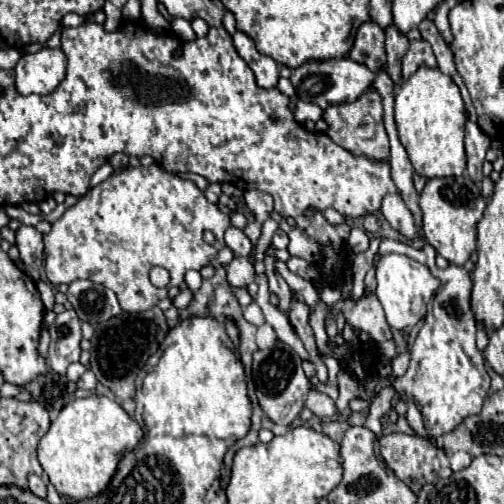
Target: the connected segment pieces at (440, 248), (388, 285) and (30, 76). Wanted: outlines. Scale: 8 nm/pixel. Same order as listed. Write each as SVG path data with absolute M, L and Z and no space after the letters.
M468 175L428 179L420 193L420 209L428 245L432 245L448 263L464 265L476 249L476 225L486 209L486 201L480 195L478 185L474 185Z
M388 253L378 259L376 281L378 281L376 297L386 313L386 321L392 329L400 329L400 331L414 327L426 315L426 303L432 299L438 287L438 281L432 277L426 265L406 255L396 255L396 253Z
M50 47L38 51L38 53L26 53L20 57L18 65L14 67L14 73L16 73L16 89L20 95L30 95L30 93L48 95L66 77L66 57L64 57L62 49L50 49Z

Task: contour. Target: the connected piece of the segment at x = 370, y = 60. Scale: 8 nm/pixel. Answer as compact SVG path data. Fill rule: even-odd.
M374 21L360 25L360 29L354 37L354 45L348 53L348 59L366 65L374 73L378 73L380 67L386 63L384 31Z

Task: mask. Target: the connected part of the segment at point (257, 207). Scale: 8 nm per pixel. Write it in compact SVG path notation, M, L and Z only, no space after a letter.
M246 191L244 201L246 201L248 209L254 213L256 221L260 221L260 223L264 223L274 209L272 197L268 193L262 193L262 191Z

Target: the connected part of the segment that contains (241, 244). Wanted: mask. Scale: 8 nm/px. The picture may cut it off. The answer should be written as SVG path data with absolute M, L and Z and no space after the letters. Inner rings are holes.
M230 227L224 233L224 243L226 243L226 247L230 247L234 251L234 257L248 257L252 251L252 243L244 235L244 231L236 229L236 227Z

